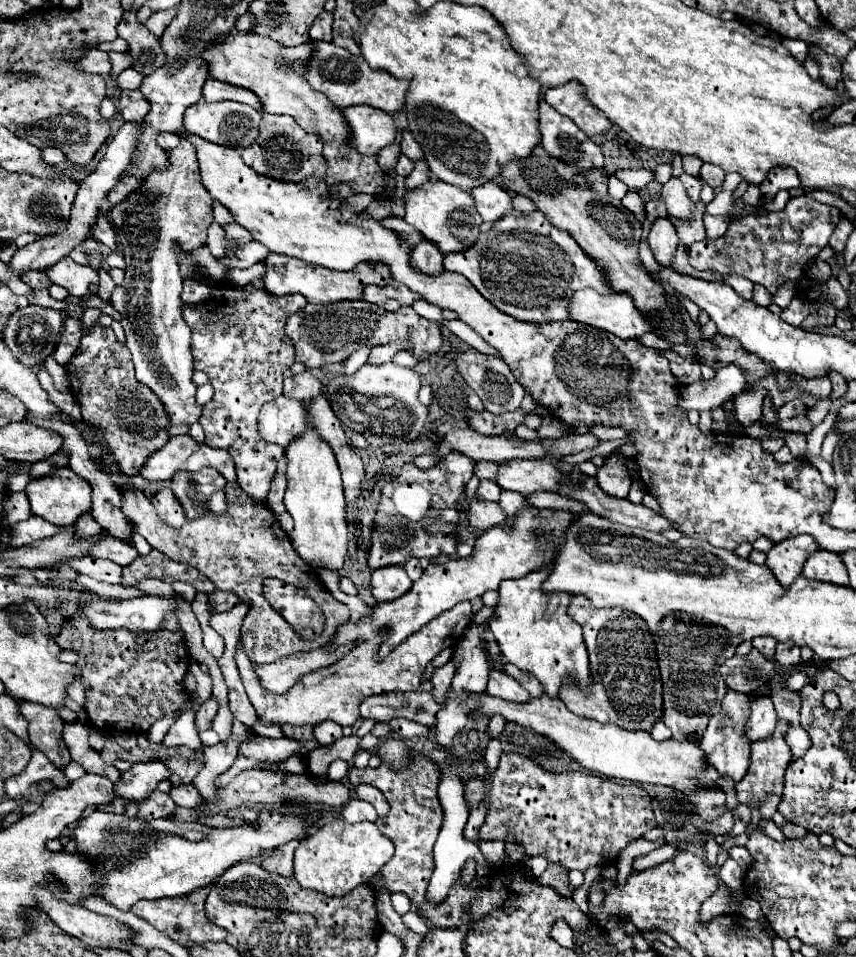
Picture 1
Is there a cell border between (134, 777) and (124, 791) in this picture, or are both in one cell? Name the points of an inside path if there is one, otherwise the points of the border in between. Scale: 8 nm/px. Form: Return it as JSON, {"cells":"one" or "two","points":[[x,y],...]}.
{"cells":"one","points":[[135,788]]}

